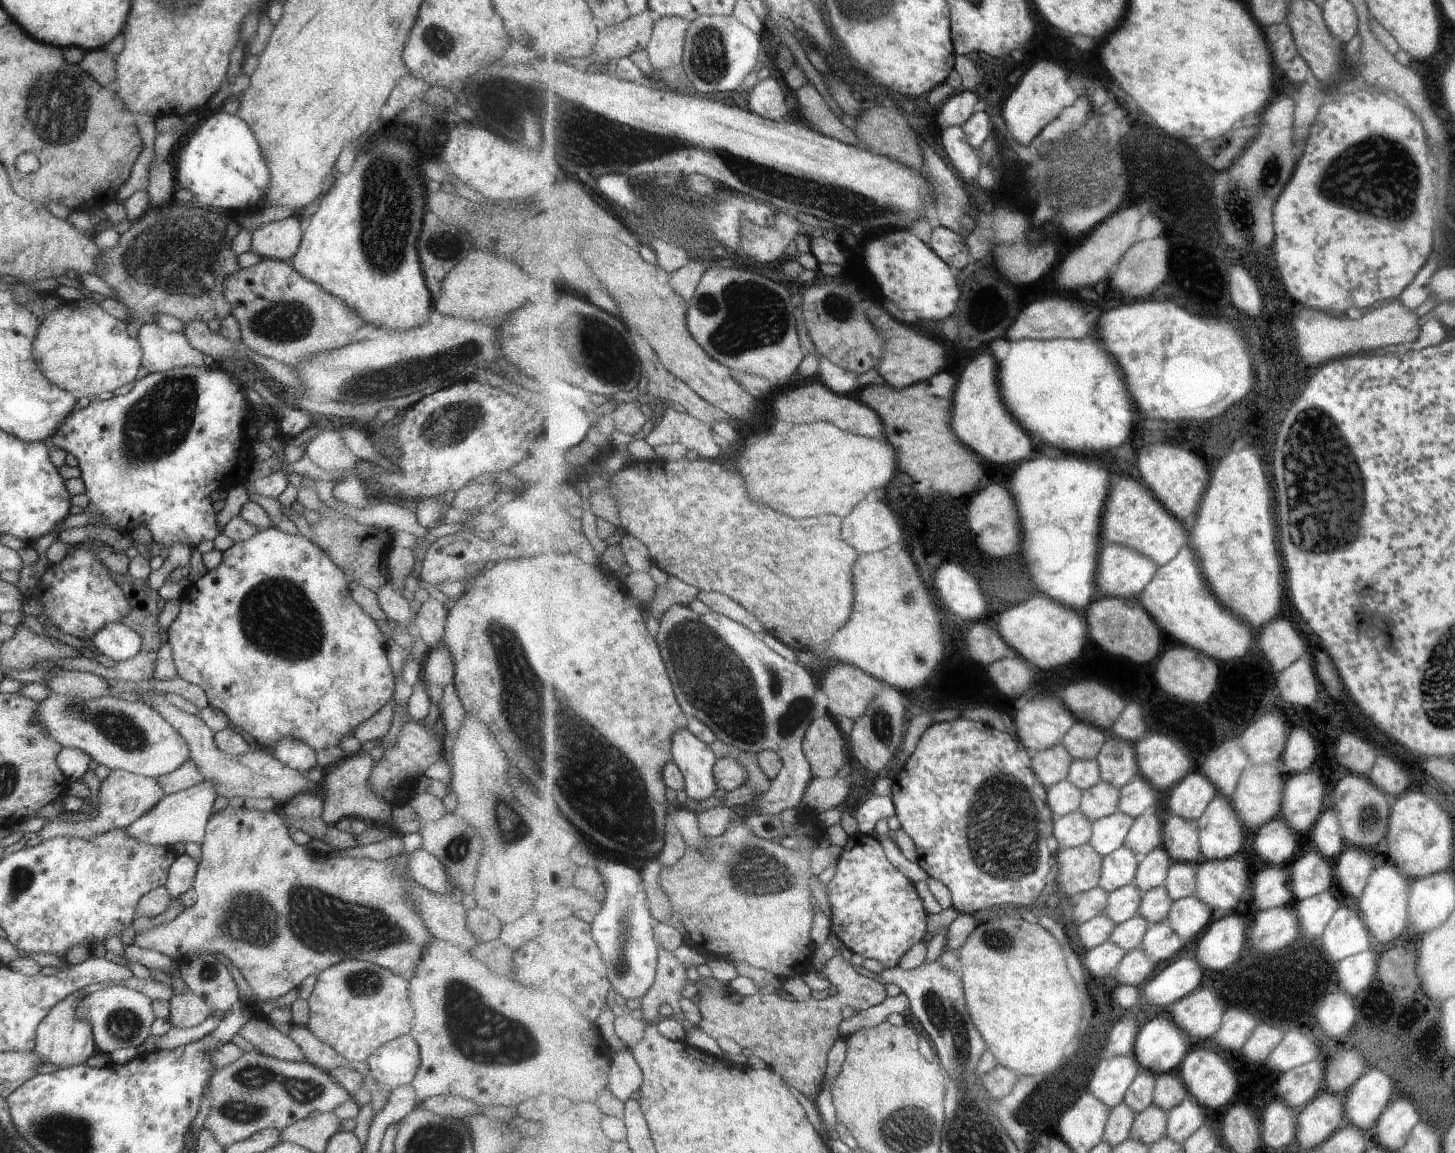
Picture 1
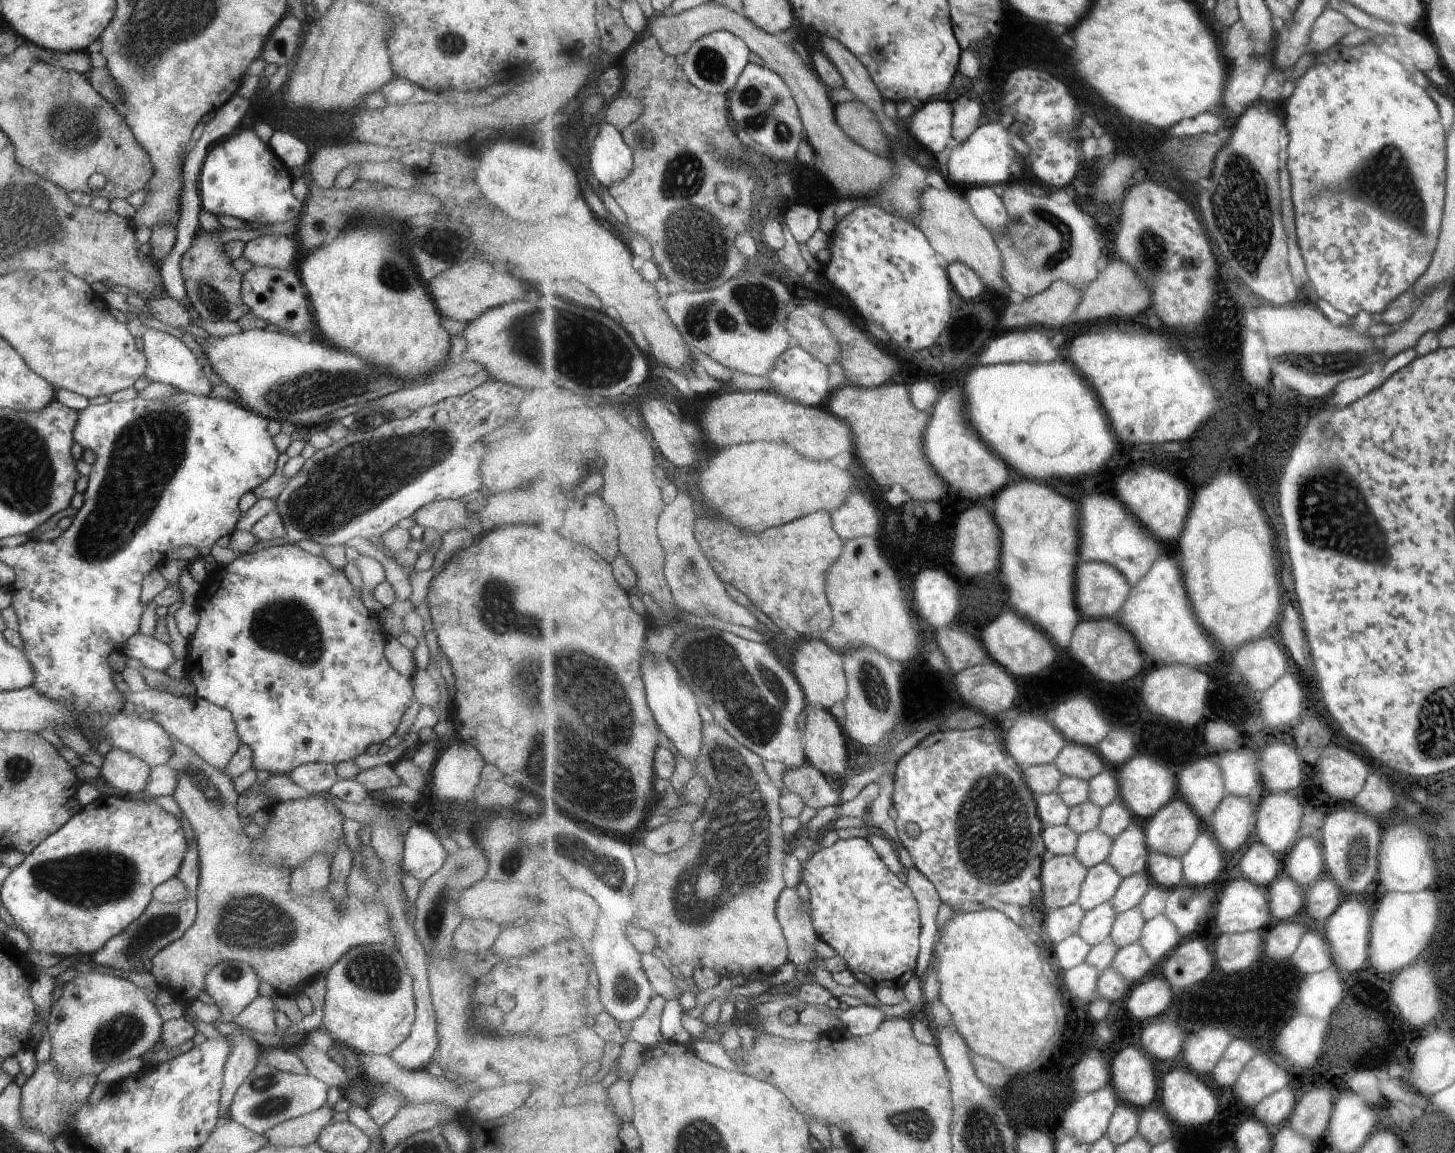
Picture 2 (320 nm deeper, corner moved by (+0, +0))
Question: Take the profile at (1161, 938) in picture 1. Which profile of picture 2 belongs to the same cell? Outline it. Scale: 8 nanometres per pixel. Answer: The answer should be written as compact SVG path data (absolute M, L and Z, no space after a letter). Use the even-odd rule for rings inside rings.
M1136 943L1119 950L1113 967L1115 970L1119 970L1125 976L1125 980L1131 983L1137 982L1141 978L1145 980L1155 962L1151 958L1151 954L1147 952L1147 948L1143 948L1142 943Z

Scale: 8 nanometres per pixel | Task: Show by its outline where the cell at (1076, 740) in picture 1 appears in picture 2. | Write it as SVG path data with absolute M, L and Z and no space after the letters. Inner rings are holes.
M1069 742L1054 764L1064 776L1091 781L1095 776L1105 772L1105 764L1107 764L1098 750L1093 749L1085 744Z

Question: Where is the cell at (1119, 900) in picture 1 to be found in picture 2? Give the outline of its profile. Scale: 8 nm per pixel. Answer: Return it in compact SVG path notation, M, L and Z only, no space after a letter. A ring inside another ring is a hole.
M1110 902L1101 904L1094 910L1087 911L1087 916L1085 916L1078 934L1083 936L1093 948L1110 939L1111 930L1113 930L1117 919L1117 910L1113 908Z

